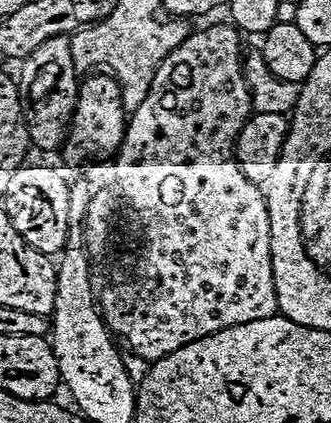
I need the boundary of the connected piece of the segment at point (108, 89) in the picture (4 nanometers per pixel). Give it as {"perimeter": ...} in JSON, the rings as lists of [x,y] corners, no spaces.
{"perimeter":[[[102,70],[87,76],[90,77],[87,80],[85,77],[78,85],[76,106],[70,115],[70,126],[60,149],[61,155],[66,155],[74,164],[94,160],[97,156],[113,157],[126,133],[128,110],[122,101],[122,88],[118,81]]]}

